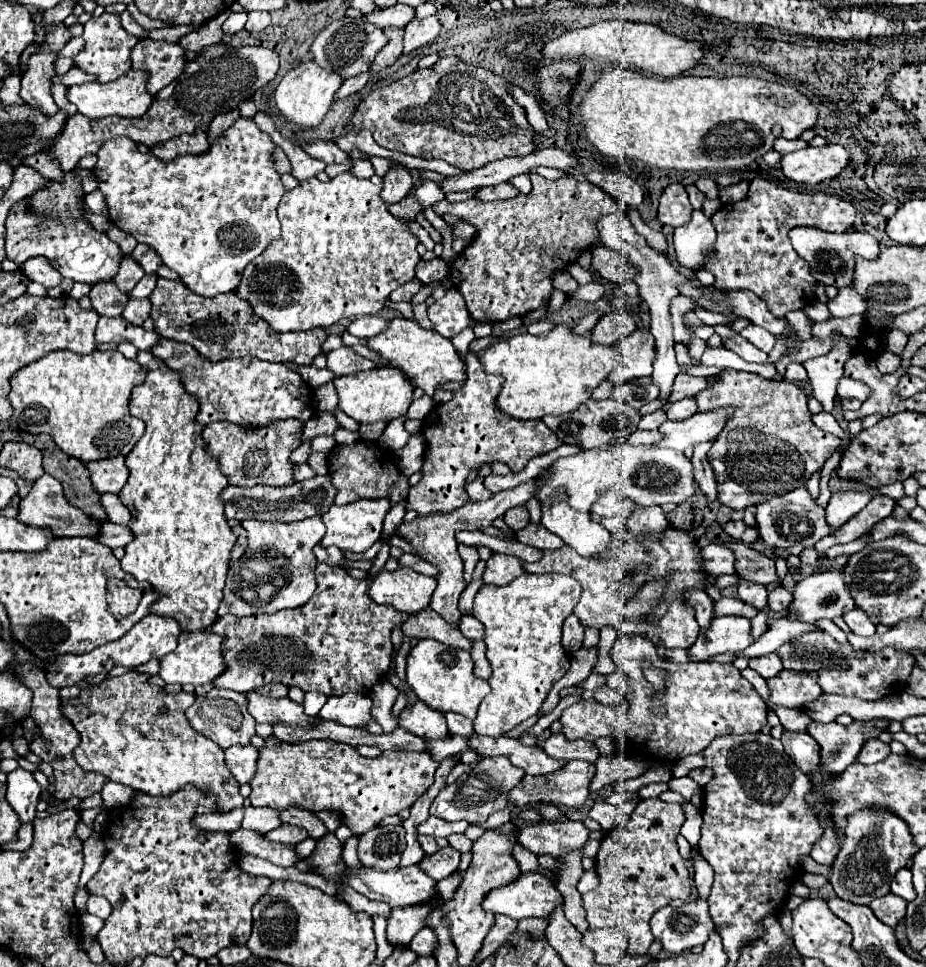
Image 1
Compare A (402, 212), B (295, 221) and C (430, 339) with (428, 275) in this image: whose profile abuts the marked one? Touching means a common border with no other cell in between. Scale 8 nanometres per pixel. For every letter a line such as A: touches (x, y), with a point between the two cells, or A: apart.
A: apart
B: touches (415, 267)
C: apart

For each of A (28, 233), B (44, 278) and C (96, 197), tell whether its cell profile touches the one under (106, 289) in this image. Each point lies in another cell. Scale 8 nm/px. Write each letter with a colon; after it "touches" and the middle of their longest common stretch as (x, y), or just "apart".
A: touches (102, 282)
B: apart
C: apart

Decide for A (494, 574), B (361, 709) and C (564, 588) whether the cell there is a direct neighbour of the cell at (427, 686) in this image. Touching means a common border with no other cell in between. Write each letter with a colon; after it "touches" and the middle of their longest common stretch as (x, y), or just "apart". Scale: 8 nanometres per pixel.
A: apart
B: apart
C: touches (483, 698)

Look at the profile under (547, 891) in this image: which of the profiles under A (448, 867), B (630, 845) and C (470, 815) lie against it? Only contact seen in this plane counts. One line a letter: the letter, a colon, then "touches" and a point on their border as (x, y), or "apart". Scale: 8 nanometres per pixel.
A: apart
B: apart
C: apart

